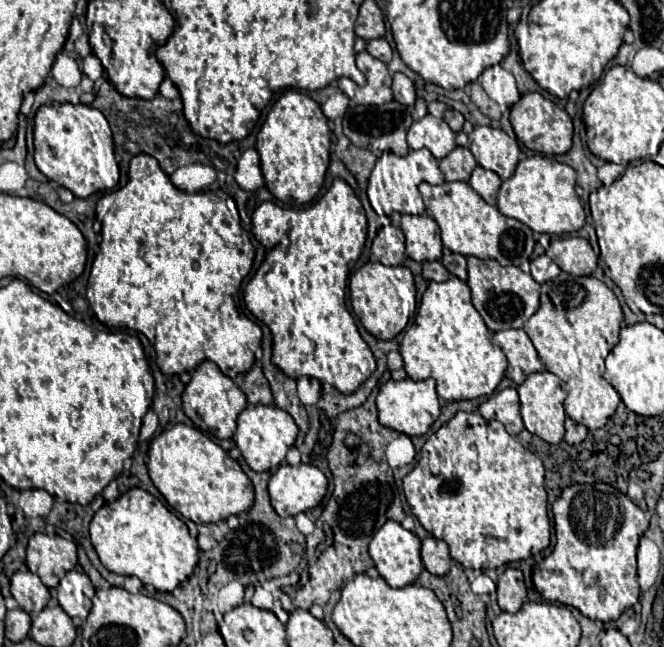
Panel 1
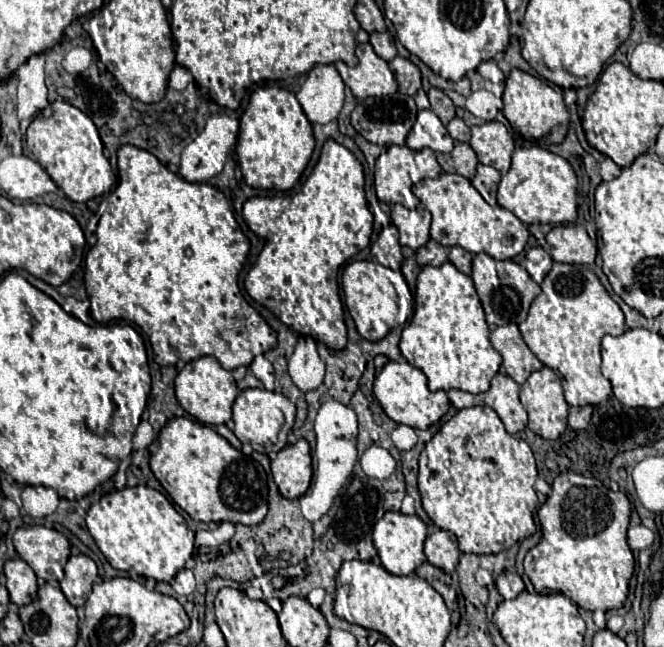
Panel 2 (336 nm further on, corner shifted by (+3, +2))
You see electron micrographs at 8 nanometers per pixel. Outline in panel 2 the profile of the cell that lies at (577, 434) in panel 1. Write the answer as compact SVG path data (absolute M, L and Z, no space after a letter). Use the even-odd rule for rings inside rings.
M589 405L587 407L571 407L569 409L569 427L573 431L585 429L591 421L591 413L593 413L593 409Z

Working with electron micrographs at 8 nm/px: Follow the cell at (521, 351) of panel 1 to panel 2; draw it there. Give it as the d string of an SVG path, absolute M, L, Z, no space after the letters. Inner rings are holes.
M513 323L503 325L503 327L495 327L491 331L491 343L501 353L503 367L505 367L507 375L519 385L525 383L525 379L533 371L543 367L543 363L525 345L525 341L519 333L519 327Z

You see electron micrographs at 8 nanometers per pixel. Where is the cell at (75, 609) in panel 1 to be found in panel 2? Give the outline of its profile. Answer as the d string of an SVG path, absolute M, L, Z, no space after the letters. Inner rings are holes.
M71 555L65 565L65 579L61 581L61 591L73 607L83 607L91 591L93 579L97 577L97 565L87 555Z

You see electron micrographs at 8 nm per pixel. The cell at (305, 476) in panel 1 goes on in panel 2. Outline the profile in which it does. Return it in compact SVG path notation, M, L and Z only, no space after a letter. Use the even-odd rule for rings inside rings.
M299 439L293 445L287 445L277 453L277 459L271 461L271 473L279 487L279 493L285 499L299 499L311 483L311 449L305 439Z

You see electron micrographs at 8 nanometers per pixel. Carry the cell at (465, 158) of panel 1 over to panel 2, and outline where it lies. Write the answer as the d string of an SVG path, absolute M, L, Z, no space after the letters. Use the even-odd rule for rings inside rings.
M455 143L455 149L445 155L437 155L437 161L445 173L457 173L465 179L473 179L477 167L477 155L469 143Z

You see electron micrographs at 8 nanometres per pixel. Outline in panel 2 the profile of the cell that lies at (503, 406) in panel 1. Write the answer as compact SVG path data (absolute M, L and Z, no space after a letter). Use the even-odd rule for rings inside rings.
M503 373L493 377L491 387L485 393L471 395L467 391L451 389L447 395L455 409L475 407L475 405L487 405L487 407L495 409L497 415L501 417L505 429L511 435L519 433L527 425L527 413L525 413L523 405L519 403L519 385Z

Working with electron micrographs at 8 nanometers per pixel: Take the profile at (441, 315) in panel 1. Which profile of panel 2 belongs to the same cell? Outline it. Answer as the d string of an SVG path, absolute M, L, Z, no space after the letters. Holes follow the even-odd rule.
M449 261L441 267L423 267L419 273L415 313L403 327L399 349L409 365L415 365L427 375L431 391L487 391L491 379L501 367L501 355L489 341L489 327L485 323L485 313L475 293L473 279L457 271Z

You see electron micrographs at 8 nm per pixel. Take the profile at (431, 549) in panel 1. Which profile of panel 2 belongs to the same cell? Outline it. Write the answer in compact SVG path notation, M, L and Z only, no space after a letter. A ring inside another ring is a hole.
M435 529L425 539L425 557L431 565L443 571L455 571L459 563L459 549L457 549L455 535L449 531Z

